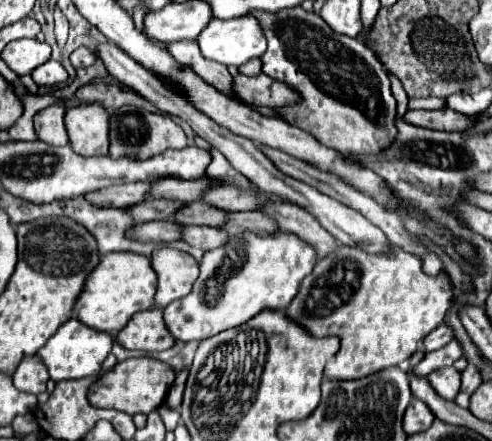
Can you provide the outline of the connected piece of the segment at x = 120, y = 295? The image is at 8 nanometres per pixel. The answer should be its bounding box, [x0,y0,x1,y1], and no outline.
[75,252,157,334]

